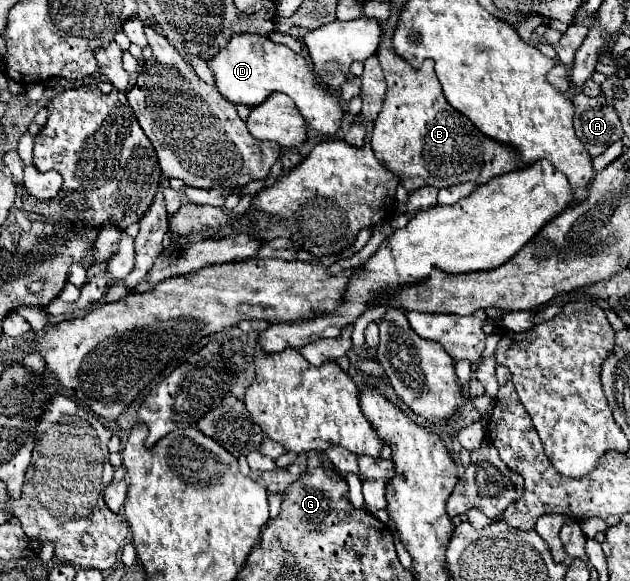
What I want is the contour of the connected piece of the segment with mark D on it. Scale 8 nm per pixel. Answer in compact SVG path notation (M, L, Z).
M235 34L229 40L229 46L209 62L209 68L213 70L219 92L233 104L257 106L265 102L273 92L281 92L293 98L307 124L319 134L335 136L341 128L345 114L341 98L317 80L311 64L301 54L289 50L287 46L275 44L265 36Z

